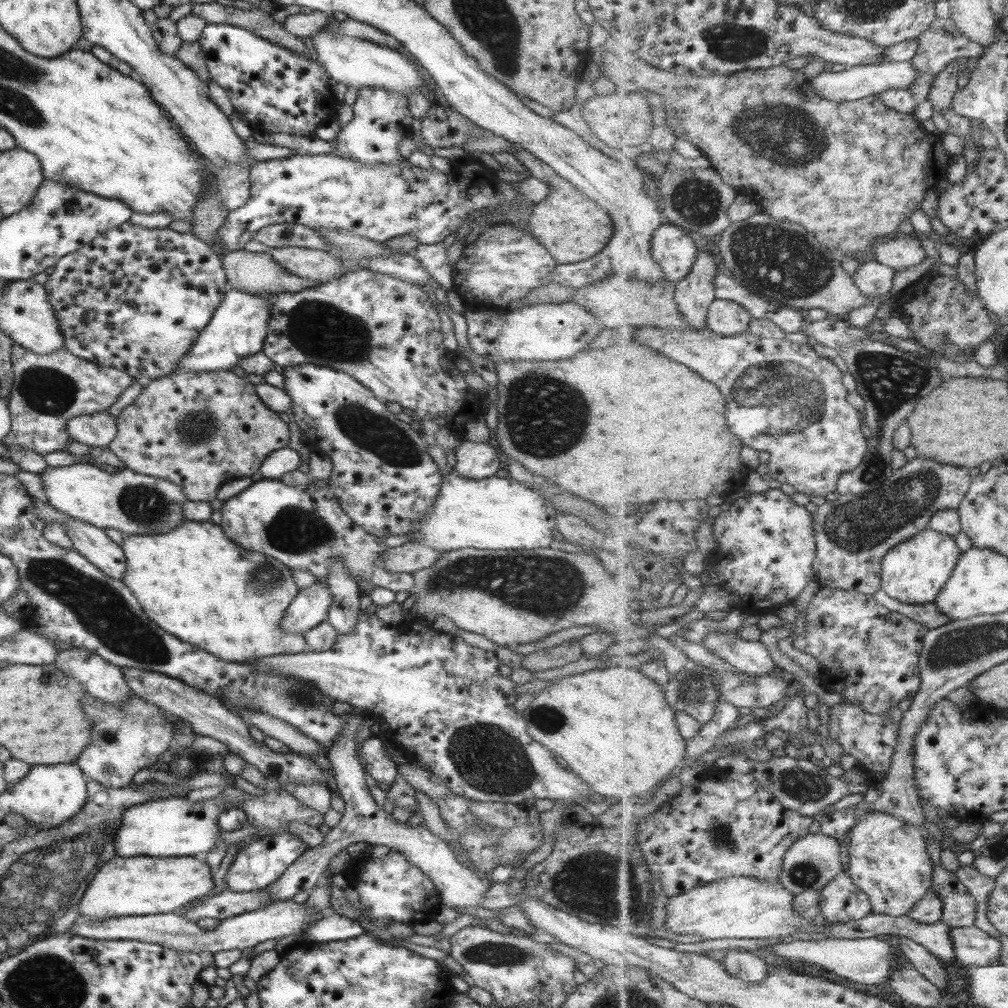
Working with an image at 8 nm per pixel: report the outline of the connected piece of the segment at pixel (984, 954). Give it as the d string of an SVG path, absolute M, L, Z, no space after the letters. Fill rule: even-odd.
M973 925L953 927L950 935L953 939L956 964L965 967L996 965L1001 960L1001 942L997 937L989 936L985 930Z

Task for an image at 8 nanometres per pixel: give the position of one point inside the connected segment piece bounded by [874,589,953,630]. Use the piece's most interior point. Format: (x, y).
(928, 613)

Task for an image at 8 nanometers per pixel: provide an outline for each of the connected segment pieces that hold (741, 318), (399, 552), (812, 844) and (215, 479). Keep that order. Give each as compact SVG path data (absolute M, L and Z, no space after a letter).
M715 299L708 310L707 328L720 335L733 336L749 331L752 314L734 300Z
M410 540L397 547L388 548L378 556L380 567L387 572L408 572L428 568L435 564L441 553L421 542Z
M822 832L809 833L796 840L796 843L785 853L784 867L779 879L789 892L799 894L810 888L822 889L831 883L842 870L841 846L837 839Z
M211 371L211 372L171 372L167 376L143 382L141 390L133 399L133 402L121 409L119 416L115 420L116 433L108 444L107 450L111 451L124 464L124 468L136 473L144 474L155 478L162 478L176 484L187 500L211 502L216 498L218 488L228 480L235 480L245 476L251 476L258 471L261 461L274 450L287 447L289 444L288 424L282 422L276 413L269 410L255 394L254 384L246 381L231 371Z

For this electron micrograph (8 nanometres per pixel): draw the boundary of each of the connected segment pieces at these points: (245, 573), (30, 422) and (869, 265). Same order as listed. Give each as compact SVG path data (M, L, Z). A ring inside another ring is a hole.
M209 520L203 522L183 521L175 528L169 529L164 533L141 533L134 535L126 535L120 544L124 556L124 573L120 581L126 586L131 594L137 599L142 611L155 620L154 624L183 643L192 644L193 647L199 648L211 656L215 656L218 660L224 662L241 663L249 662L249 660L257 660L257 658L267 658L267 656L277 656L281 654L299 654L307 650L305 640L299 634L283 633L279 629L279 622L283 616L283 611L287 608L290 600L298 593L298 589L294 582L291 582L290 571L277 567L274 563L269 563L268 559L262 554L245 550L231 542L216 525Z
M14 342L11 345L10 361L14 374L7 402L11 416L10 429L2 439L2 444L24 446L40 455L64 450L64 444L71 441L65 432L67 420L104 412L135 381L125 371L77 358L64 347L37 354Z
M866 260L859 264L852 276L861 292L869 297L885 296L893 288L895 269L877 260Z

